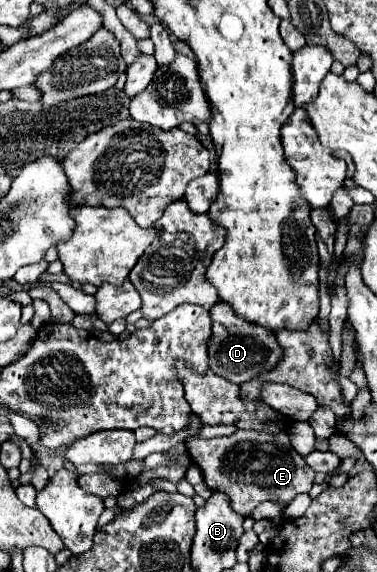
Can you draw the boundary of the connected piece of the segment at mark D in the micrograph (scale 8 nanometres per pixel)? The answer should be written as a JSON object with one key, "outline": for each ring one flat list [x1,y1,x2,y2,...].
{"outline":[[223,301,215,303,215,307,211,309,211,319,213,319,213,339,209,343,209,369,215,375,221,375,233,383,245,383,247,379,259,375,259,371,273,369,283,359,275,333,255,323,247,323,245,319,239,319,227,303]]}

